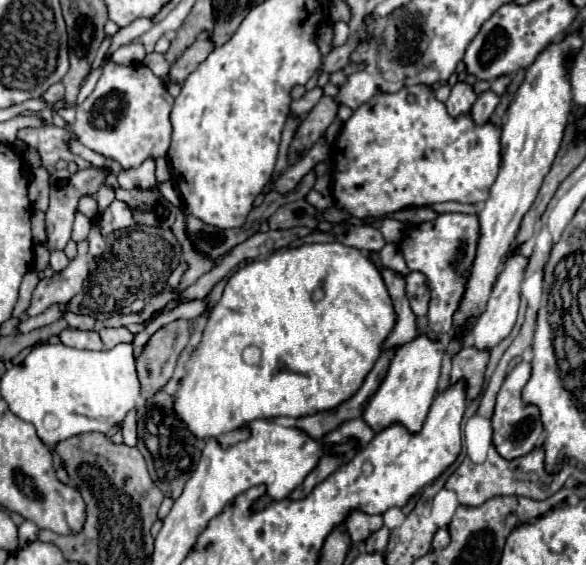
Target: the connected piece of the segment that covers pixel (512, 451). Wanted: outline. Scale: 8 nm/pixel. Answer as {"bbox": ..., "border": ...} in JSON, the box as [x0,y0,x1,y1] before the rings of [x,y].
{"bbox":[492,362,544,460],"border":[[[520,362],[506,376],[506,380],[504,380],[504,384],[502,384],[502,388],[496,396],[496,408],[494,408],[494,416],[492,416],[492,444],[504,460],[514,460],[514,458],[526,456],[530,450],[534,450],[534,446],[538,444],[538,440],[544,432],[538,408],[536,406],[526,406],[520,398],[522,388],[526,386],[528,378],[530,378],[530,364]]]}

